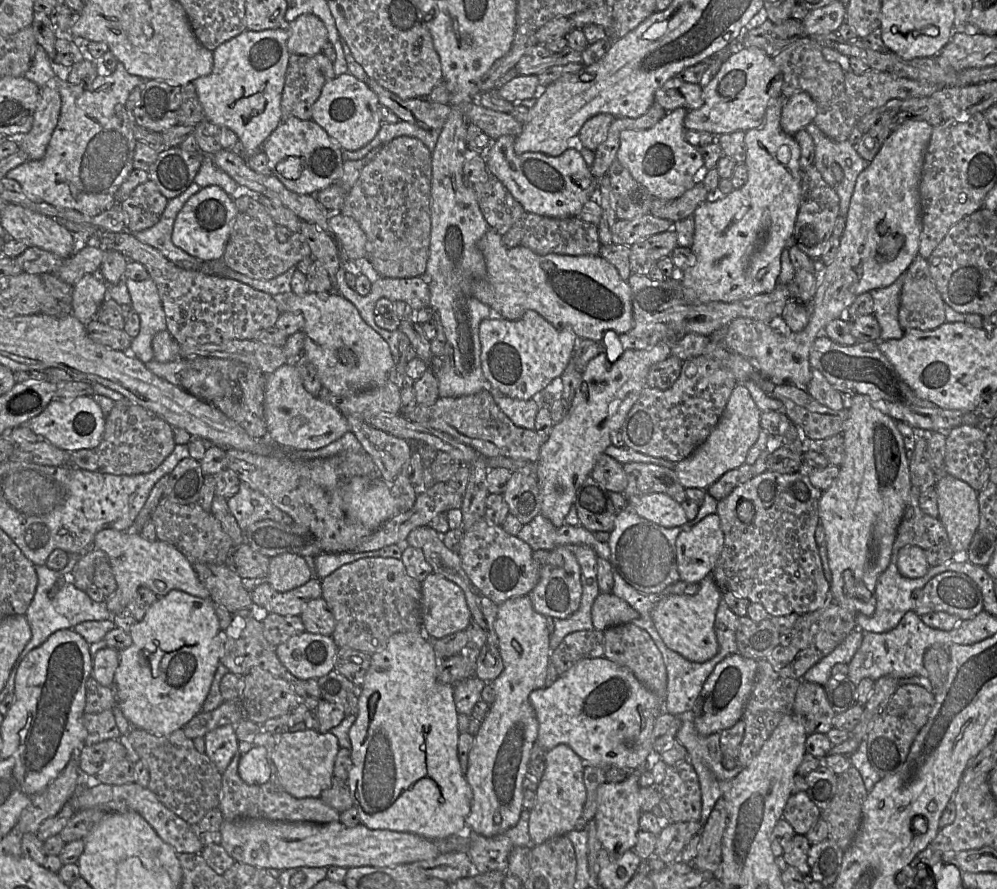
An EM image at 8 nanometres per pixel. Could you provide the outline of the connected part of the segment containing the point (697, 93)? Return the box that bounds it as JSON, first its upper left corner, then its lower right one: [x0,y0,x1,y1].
[654,77,704,112]

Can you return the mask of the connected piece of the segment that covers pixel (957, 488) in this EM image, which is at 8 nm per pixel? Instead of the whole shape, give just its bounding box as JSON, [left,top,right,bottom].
[934,475,980,561]

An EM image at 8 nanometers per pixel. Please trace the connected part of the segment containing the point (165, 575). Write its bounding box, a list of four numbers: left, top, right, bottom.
[92,529,209,617]

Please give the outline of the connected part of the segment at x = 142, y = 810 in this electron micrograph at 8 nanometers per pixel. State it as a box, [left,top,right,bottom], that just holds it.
[73,783,204,854]

